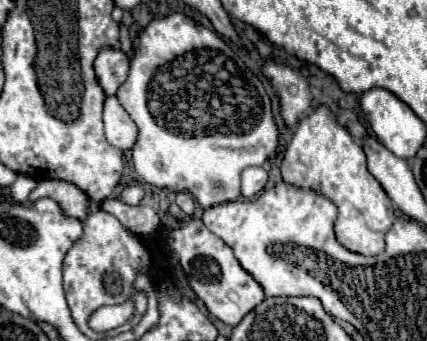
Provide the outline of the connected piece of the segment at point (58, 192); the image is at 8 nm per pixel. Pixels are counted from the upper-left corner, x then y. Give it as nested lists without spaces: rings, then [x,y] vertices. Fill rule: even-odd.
[[[42,180],[38,182],[38,186],[32,190],[32,194],[28,196],[28,202],[36,202],[38,198],[52,198],[60,204],[60,208],[64,210],[66,216],[70,218],[86,218],[86,194],[82,190],[78,190],[78,186],[74,186],[72,182],[66,180]]]

